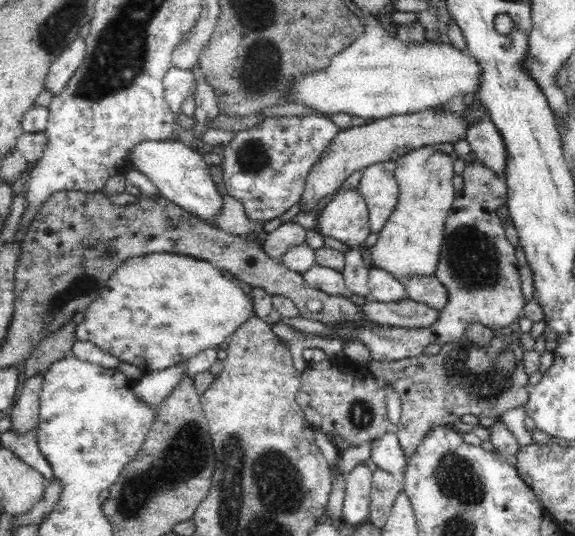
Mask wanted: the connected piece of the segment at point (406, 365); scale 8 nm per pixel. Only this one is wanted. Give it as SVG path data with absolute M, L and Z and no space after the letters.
M510 327L494 329L494 337L488 349L478 349L470 339L446 343L434 357L416 355L400 361L370 361L364 365L376 377L382 387L388 383L402 401L402 417L396 425L398 443L406 463L420 447L422 439L430 435L434 427L454 425L464 413L476 417L502 417L508 409L526 405L530 391L526 387L528 375L522 369L522 349L518 343L520 335L512 335Z

